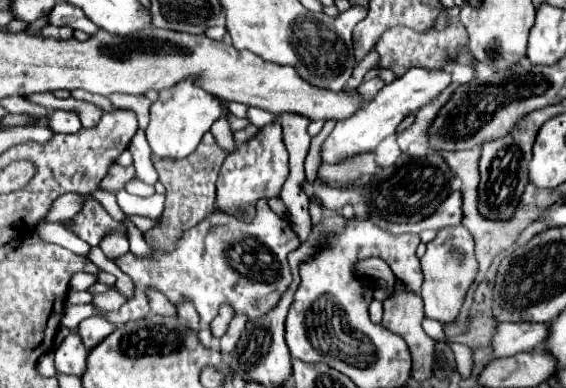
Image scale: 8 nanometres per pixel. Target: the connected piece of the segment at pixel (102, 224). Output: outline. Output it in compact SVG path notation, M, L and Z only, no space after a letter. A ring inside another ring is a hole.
M85 195L83 209L73 217L73 233L81 237L83 241L91 245L99 245L99 241L111 231L111 229L125 229L121 223L113 221L111 215L103 209L103 205L93 199L91 195Z

